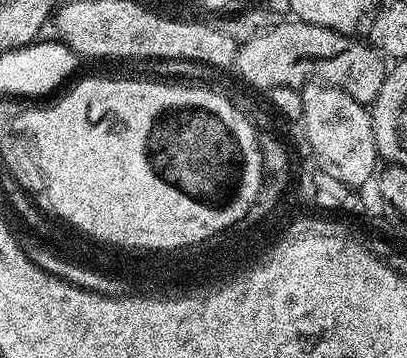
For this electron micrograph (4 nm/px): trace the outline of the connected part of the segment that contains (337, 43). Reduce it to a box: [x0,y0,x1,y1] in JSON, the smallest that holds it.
[233,21,389,104]

